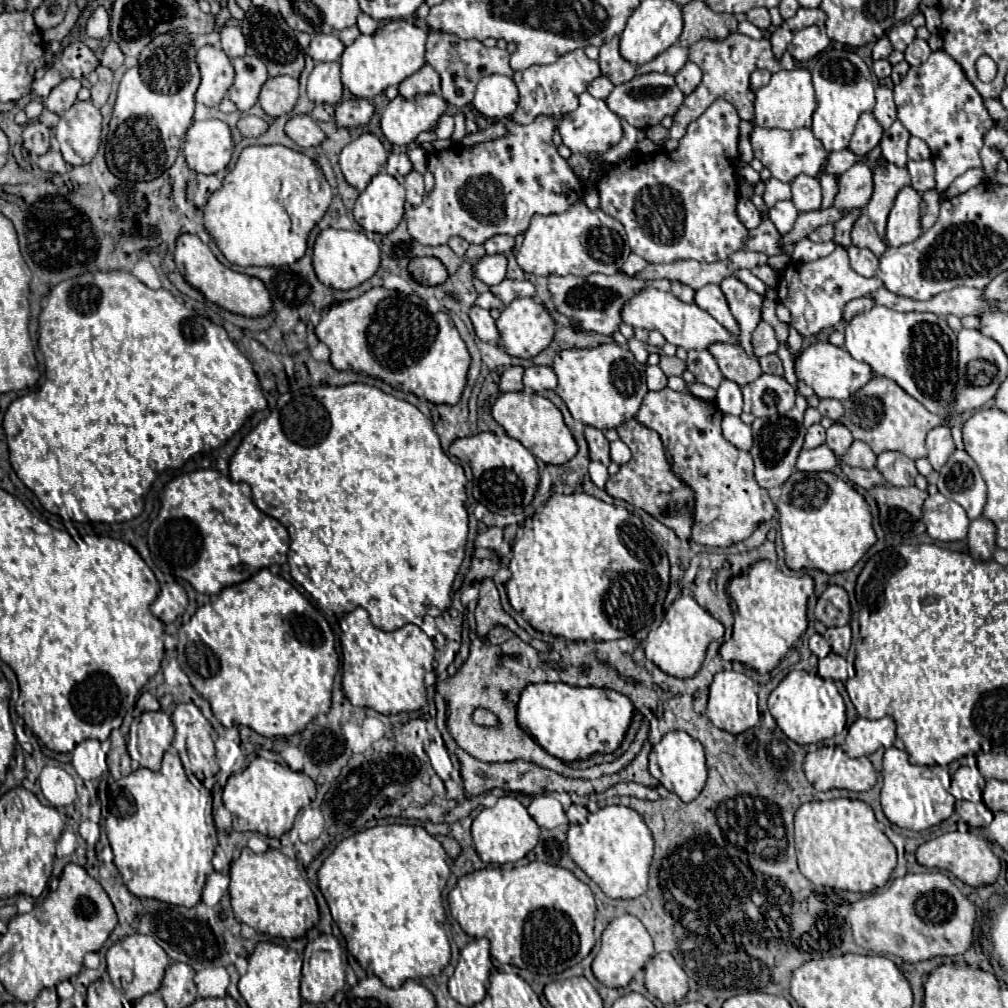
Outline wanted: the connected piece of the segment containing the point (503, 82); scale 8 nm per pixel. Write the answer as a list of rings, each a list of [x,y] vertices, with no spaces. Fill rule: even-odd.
[[[491,74],[485,76],[475,90],[473,106],[491,120],[505,120],[509,118],[519,102],[519,92],[513,78]]]

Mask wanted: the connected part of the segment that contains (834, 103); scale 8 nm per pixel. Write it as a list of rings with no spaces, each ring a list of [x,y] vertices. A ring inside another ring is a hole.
[[[829,48],[825,50],[813,68],[813,86],[817,96],[817,110],[813,112],[813,134],[823,142],[827,152],[839,152],[849,146],[855,124],[863,112],[871,112],[875,106],[875,86],[867,64],[849,50]]]

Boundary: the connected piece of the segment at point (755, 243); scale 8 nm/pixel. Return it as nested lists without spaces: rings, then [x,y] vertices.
[[[765,218],[759,224],[759,228],[749,230],[749,236],[745,238],[745,250],[757,250],[757,252],[767,252],[767,254],[781,254],[779,238],[781,238],[781,234],[777,232],[777,228],[771,224],[769,218]]]

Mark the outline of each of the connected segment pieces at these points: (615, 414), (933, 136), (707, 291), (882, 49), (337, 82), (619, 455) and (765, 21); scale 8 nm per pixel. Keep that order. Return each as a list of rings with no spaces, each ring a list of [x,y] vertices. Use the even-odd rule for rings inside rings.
[[[615,342],[593,348],[565,348],[555,356],[553,370],[559,378],[555,392],[561,396],[571,416],[581,420],[585,426],[599,430],[617,428],[623,420],[631,420],[647,394],[645,366],[637,366],[633,352]]]
[[[937,50],[927,62],[911,66],[893,92],[899,112],[897,118],[911,132],[911,136],[923,138],[931,148],[937,192],[945,192],[947,186],[969,168],[981,166],[979,152],[983,138],[995,126],[995,120],[987,112],[975,86],[967,80],[963,68],[947,52]]]
[[[707,284],[703,288],[699,288],[695,292],[695,304],[699,308],[703,308],[705,312],[709,312],[715,320],[719,320],[725,328],[731,328],[731,332],[739,334],[739,326],[727,306],[725,294],[721,292],[721,288],[717,284]]]
[[[883,36],[883,38],[877,40],[877,44],[875,44],[875,48],[873,48],[873,58],[889,58],[891,52],[893,52],[893,46],[891,46],[889,38]]]
[[[325,62],[315,64],[309,82],[307,94],[315,104],[339,104],[343,96],[343,82],[341,82],[341,66],[339,62]]]
[[[623,440],[611,442],[611,460],[613,462],[625,464],[625,462],[629,462],[629,458],[631,458],[631,452],[629,452],[629,448],[627,448],[627,444]]]
[[[753,8],[747,12],[747,20],[759,28],[769,28],[771,26],[771,16],[767,8]]]

